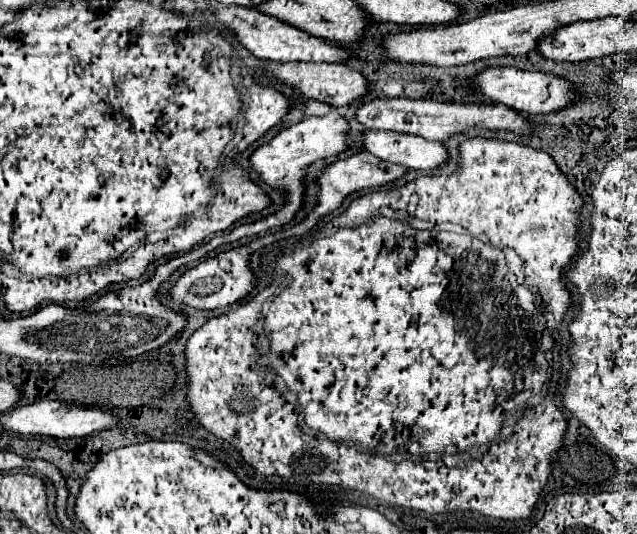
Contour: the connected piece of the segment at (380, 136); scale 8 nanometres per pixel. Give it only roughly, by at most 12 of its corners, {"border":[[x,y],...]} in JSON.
{"border":[[363,131],[361,147],[407,169],[447,161],[441,141]]}

